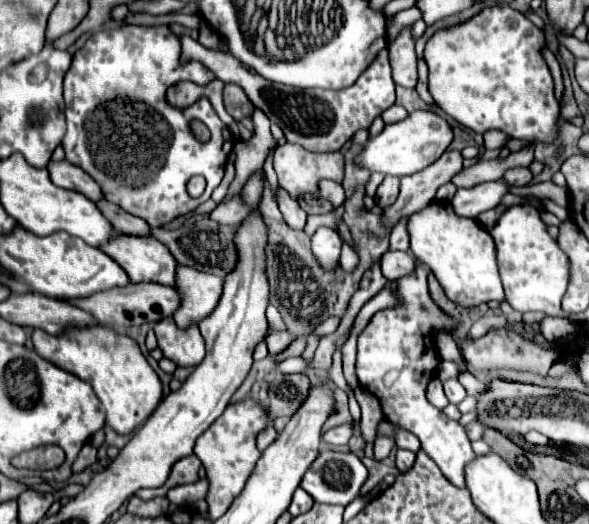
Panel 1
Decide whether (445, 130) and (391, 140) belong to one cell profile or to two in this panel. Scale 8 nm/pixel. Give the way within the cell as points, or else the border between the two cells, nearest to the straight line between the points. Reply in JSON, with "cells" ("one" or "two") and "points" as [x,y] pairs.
{"cells":"one","points":[[416,139]]}

